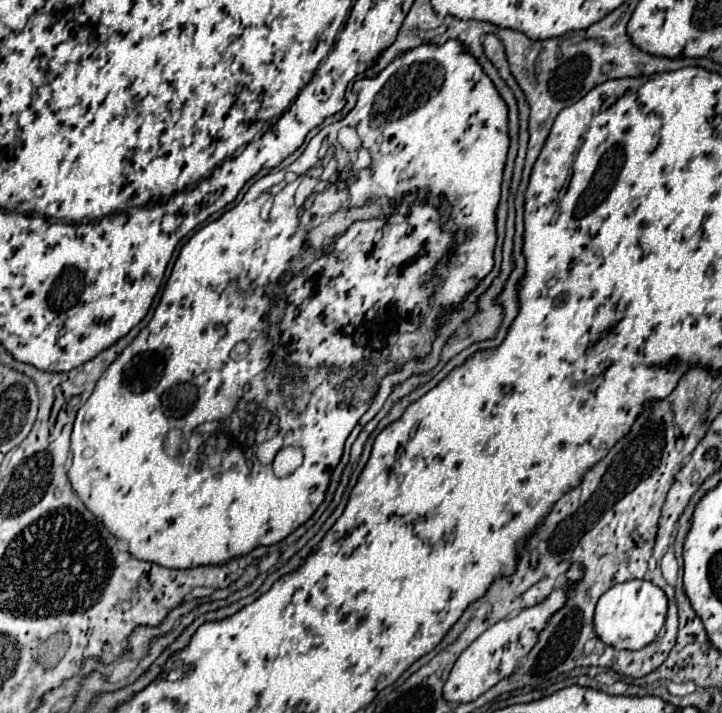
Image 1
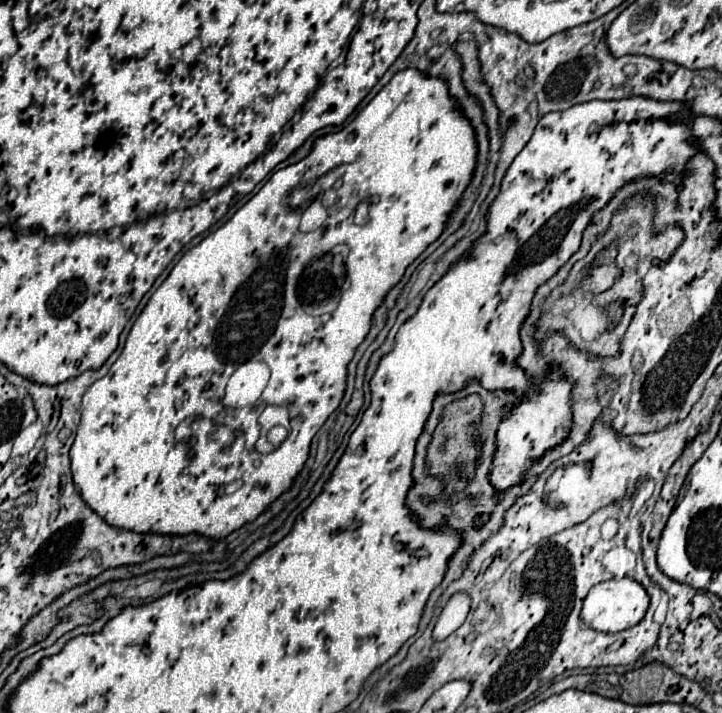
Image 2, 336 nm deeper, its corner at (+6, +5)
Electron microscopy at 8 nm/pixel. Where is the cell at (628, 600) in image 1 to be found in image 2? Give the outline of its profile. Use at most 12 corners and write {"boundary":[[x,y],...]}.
{"boundary":[[629,577],[595,585],[581,619],[595,631],[637,625],[649,595]]}

